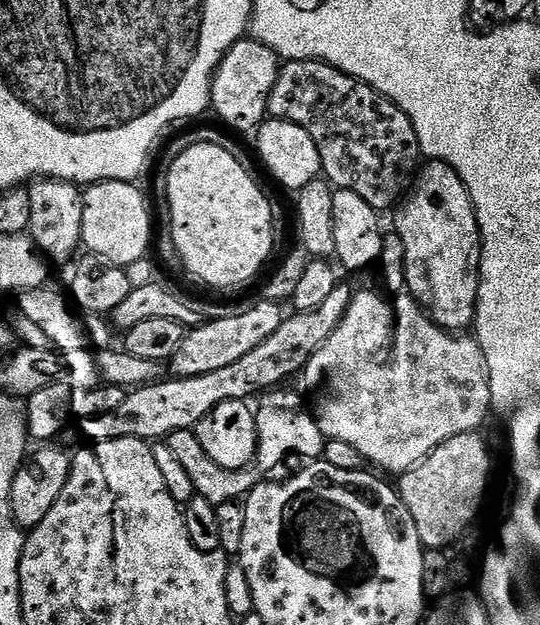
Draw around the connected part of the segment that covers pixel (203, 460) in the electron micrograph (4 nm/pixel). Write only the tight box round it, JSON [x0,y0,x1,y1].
[166,387,326,507]

